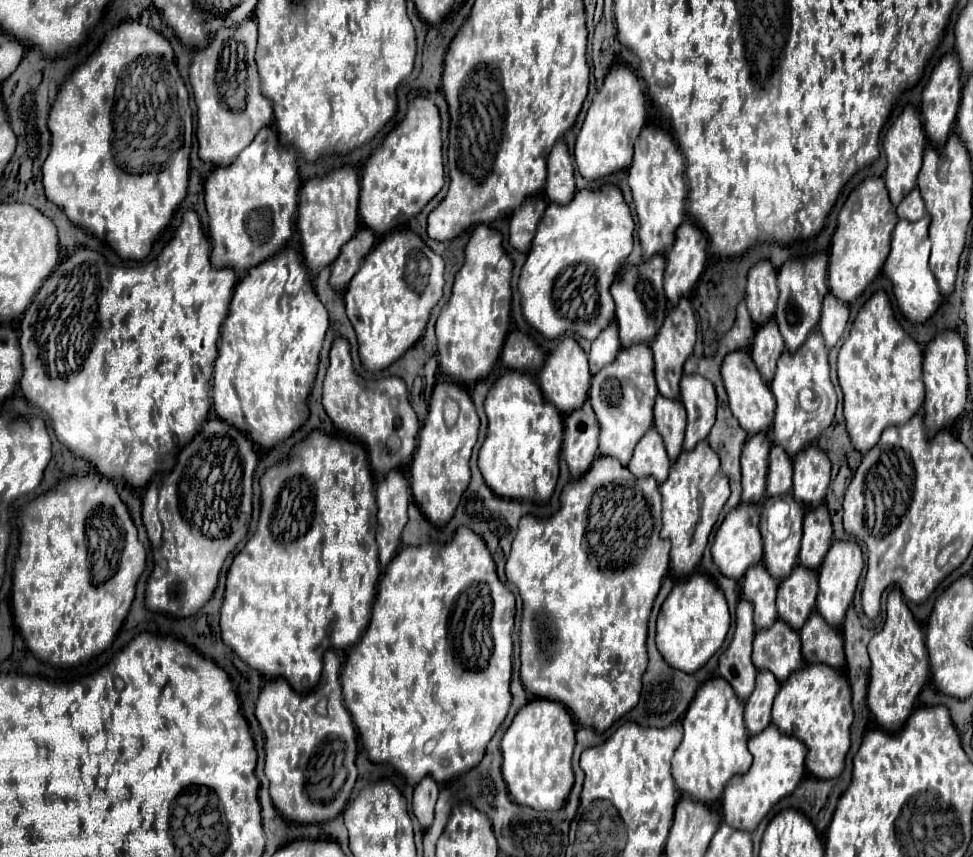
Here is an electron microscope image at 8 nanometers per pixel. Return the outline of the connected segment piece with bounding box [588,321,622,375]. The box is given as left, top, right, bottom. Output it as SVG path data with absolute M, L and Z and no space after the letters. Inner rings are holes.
M610 321L610 325L606 329L602 329L602 333L598 333L598 337L592 341L592 349L588 353L590 373L596 375L610 361L614 361L620 347L622 345L620 345L620 339L618 339L618 325L616 325L616 321Z

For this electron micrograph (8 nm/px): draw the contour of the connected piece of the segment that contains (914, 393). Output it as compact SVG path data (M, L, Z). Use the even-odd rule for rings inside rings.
M876 291L860 309L856 321L852 323L848 341L842 345L838 353L838 379L844 393L844 419L848 427L848 435L852 439L852 445L866 453L870 451L878 439L880 433L888 425L902 425L912 415L916 415L924 401L924 383L922 383L922 349L920 345L902 329L898 323L892 303L888 299L886 291Z

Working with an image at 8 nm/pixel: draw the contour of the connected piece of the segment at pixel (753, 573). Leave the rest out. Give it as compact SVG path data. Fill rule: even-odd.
M762 561L752 565L742 577L742 595L754 603L754 623L758 629L766 629L778 619L774 603L776 591L778 579L768 573Z

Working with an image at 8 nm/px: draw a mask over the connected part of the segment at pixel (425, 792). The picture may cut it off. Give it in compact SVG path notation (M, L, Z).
M426 775L416 787L414 787L414 799L412 799L412 807L414 807L414 815L418 817L420 825L424 829L428 829L432 825L434 819L434 805L438 799L438 791L440 785L434 781L434 777Z

